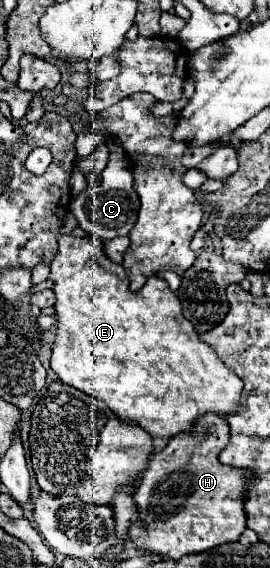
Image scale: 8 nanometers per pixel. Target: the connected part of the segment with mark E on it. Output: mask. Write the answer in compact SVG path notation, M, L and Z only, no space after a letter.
M62 236L58 240L58 254L50 264L50 278L56 292L58 334L52 348L50 368L60 382L70 384L94 398L106 402L106 406L126 422L144 428L150 436L172 438L180 432L190 432L194 424L208 412L218 416L236 414L240 408L240 396L244 382L226 368L214 350L204 344L194 326L182 316L182 304L178 296L168 288L160 276L150 276L140 292L128 290L128 276L120 264L106 258L102 246L92 238Z

